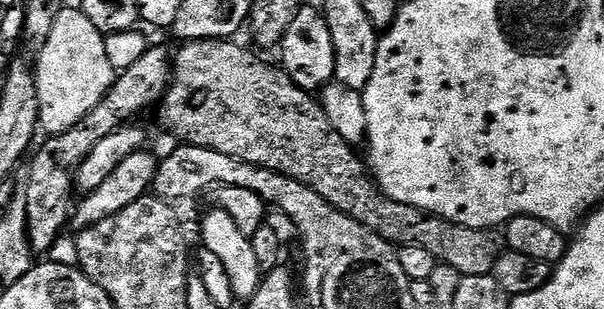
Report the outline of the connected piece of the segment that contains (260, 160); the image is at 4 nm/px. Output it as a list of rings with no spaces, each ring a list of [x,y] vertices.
[[[232,38],[193,40],[181,43],[180,49],[174,52],[174,79],[160,101],[158,111],[161,122],[180,139],[177,141],[218,150],[218,154],[286,174],[310,186],[310,190],[322,194],[322,198],[330,202],[330,206],[342,210],[342,214],[353,216],[377,232],[387,244],[400,248],[422,246],[422,250],[427,250],[437,262],[454,266],[460,277],[492,275],[494,262],[498,262],[500,253],[506,248],[499,231],[455,224],[441,216],[431,216],[414,206],[394,202],[384,195],[373,180],[367,163],[361,157],[360,160],[356,157],[357,149],[348,144],[346,138],[334,130],[334,126],[330,126],[330,118],[326,118],[326,110],[319,99],[313,93],[298,88],[283,67],[271,68],[263,64],[251,47],[243,48],[236,42]]]

